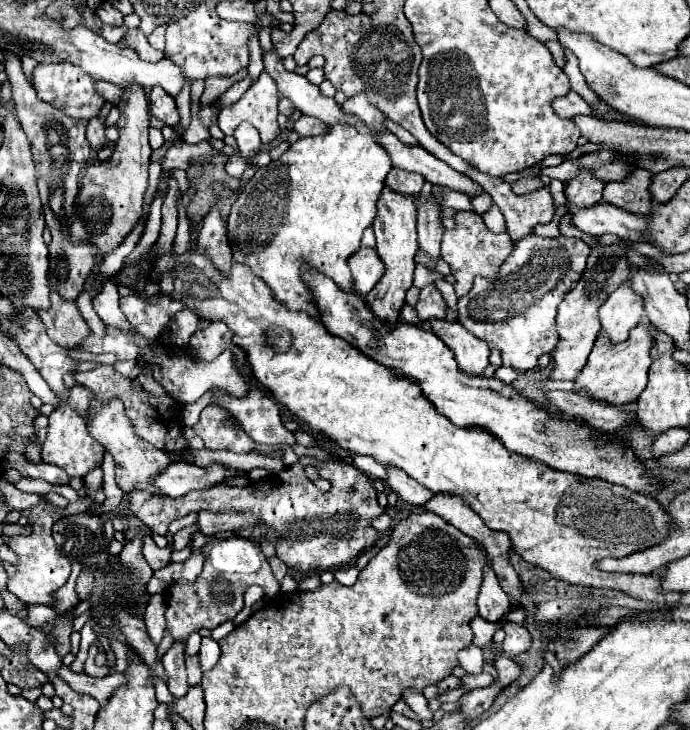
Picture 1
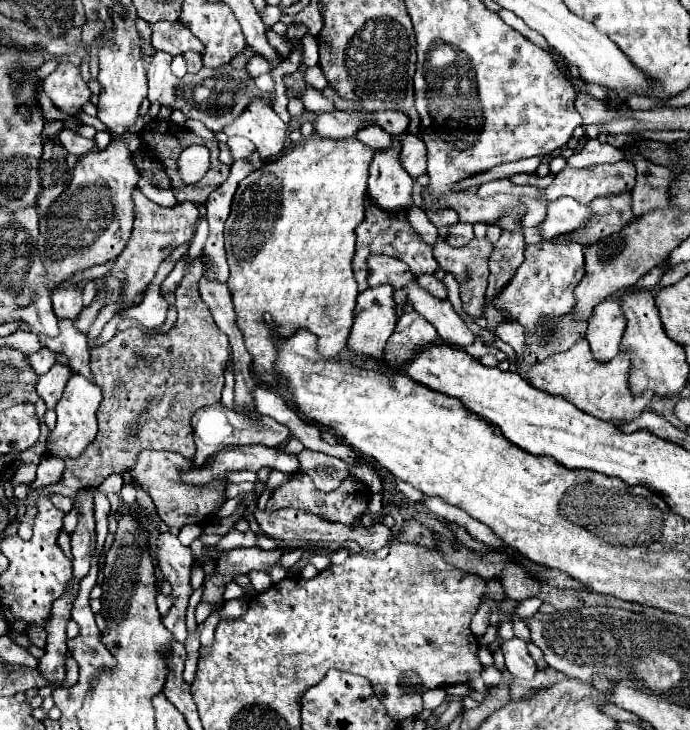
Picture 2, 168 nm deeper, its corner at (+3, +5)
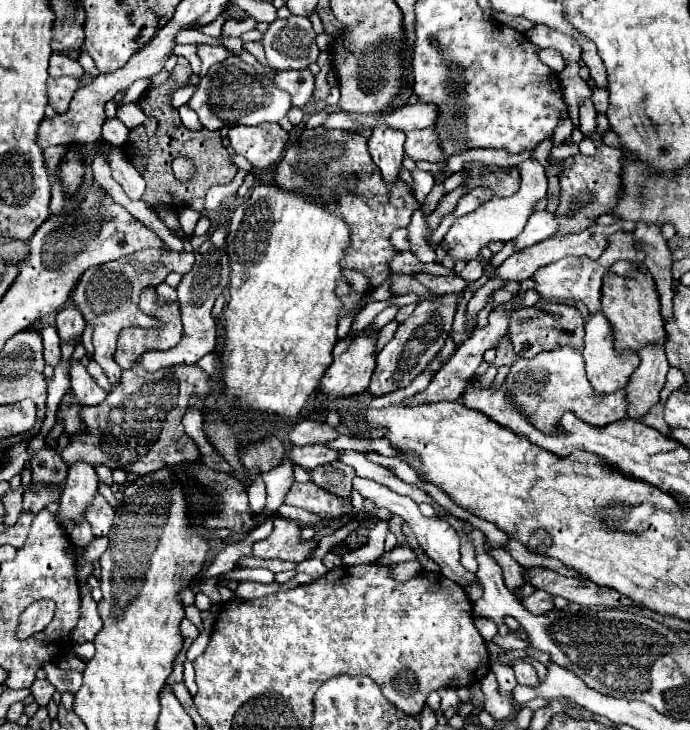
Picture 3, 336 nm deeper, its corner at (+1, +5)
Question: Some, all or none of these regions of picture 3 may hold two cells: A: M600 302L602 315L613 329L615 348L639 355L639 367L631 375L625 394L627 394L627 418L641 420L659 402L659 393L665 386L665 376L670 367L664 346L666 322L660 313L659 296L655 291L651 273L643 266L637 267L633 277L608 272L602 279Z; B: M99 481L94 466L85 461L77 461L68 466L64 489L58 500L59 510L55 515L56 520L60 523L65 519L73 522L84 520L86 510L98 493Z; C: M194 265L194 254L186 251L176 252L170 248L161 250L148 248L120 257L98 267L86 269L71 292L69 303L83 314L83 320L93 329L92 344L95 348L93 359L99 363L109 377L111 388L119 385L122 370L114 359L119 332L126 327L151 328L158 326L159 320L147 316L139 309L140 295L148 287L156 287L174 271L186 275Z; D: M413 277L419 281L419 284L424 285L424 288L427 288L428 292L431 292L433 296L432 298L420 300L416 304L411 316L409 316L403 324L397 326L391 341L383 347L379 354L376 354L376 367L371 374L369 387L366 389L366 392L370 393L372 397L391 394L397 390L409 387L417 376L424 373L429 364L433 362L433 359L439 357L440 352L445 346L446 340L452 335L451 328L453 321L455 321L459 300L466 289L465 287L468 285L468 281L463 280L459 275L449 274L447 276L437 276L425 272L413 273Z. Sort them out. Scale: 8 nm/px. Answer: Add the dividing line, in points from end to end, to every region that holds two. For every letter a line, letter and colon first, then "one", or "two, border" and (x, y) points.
A: two, border (663, 344), (658, 342), (647, 343), (637, 353)
B: one
C: one
D: two, border (462, 292), (447, 293), (433, 295)

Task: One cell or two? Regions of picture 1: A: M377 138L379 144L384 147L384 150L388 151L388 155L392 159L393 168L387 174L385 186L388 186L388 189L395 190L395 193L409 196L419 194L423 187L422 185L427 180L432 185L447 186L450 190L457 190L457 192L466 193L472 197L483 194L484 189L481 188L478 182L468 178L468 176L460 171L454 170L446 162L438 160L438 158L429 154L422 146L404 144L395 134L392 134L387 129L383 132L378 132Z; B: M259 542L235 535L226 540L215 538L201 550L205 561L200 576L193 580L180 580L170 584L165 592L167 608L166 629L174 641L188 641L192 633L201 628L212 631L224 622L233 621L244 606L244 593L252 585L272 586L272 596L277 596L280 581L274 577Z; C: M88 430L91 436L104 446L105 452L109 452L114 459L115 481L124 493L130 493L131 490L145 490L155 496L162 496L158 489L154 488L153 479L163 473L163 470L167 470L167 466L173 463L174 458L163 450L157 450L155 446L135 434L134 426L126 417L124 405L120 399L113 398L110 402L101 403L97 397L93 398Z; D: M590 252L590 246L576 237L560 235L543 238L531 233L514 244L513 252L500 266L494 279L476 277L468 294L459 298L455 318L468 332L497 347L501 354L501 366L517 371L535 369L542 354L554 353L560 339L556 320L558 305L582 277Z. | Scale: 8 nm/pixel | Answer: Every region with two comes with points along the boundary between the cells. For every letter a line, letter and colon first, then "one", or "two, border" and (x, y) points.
A: two, border (393, 167), (417, 172), (425, 179)
B: one
C: one
D: one

